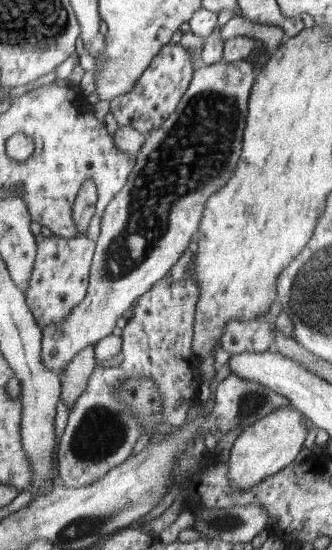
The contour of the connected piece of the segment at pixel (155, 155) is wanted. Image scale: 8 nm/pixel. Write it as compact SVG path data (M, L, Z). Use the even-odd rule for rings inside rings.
M221 61L214 65L201 64L196 68L194 76L188 89L188 92L184 95L182 102L178 105L178 108L168 117L165 125L152 130L152 132L146 135L145 145L139 151L137 157L137 165L134 167L131 178L128 179L127 185L115 196L115 199L105 211L105 215L102 223L102 231L100 238L95 244L95 255L92 263L92 269L90 269L90 286L86 298L70 313L70 316L64 321L56 324L51 324L43 329L43 363L50 370L58 370L62 366L68 366L71 360L74 360L79 355L80 351L88 348L88 345L98 344L103 338L106 338L109 334L114 332L114 328L118 326L118 320L120 316L132 306L139 298L150 292L155 287L155 284L162 280L164 277L170 274L170 270L180 262L180 258L184 256L184 252L188 250L192 238L199 234L200 225L203 222L203 216L205 208L207 208L208 199L212 195L217 194L230 182L230 179L236 174L237 166L242 162L243 156L243 141L245 129L247 128L247 119L249 113L249 100L251 99L251 92L256 82L256 70L254 68L254 62L238 61L234 63L227 63Z

